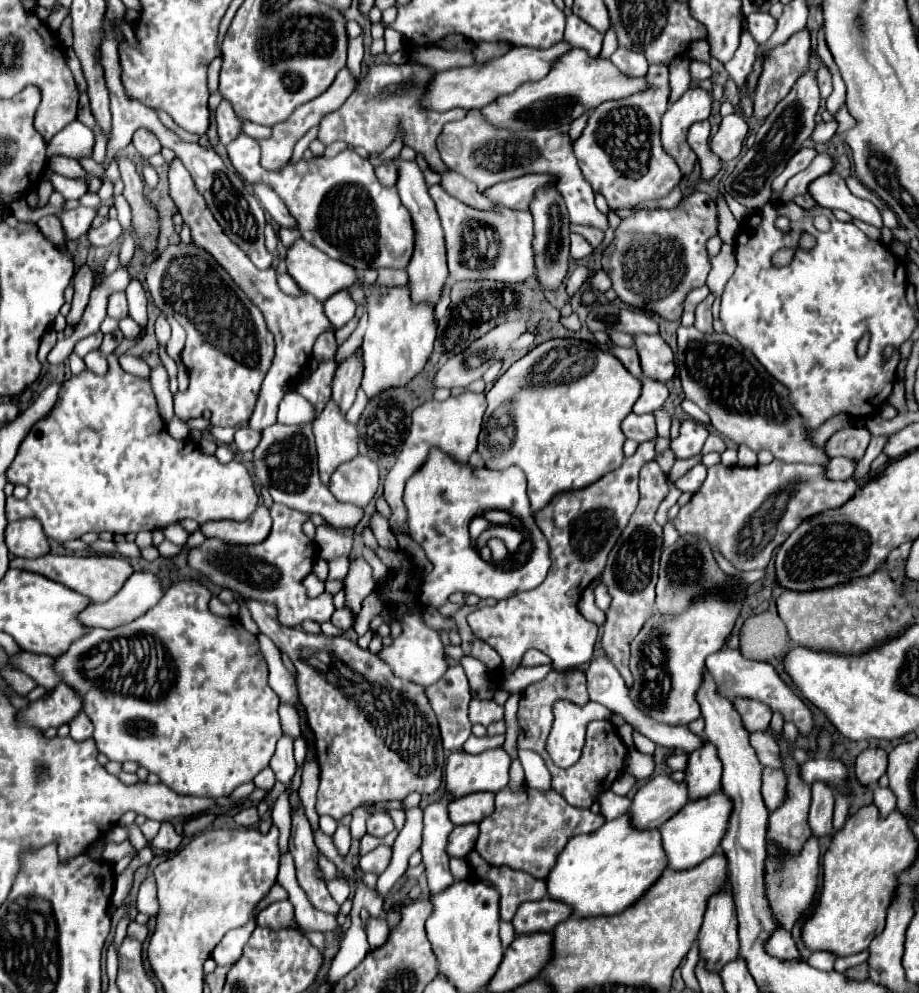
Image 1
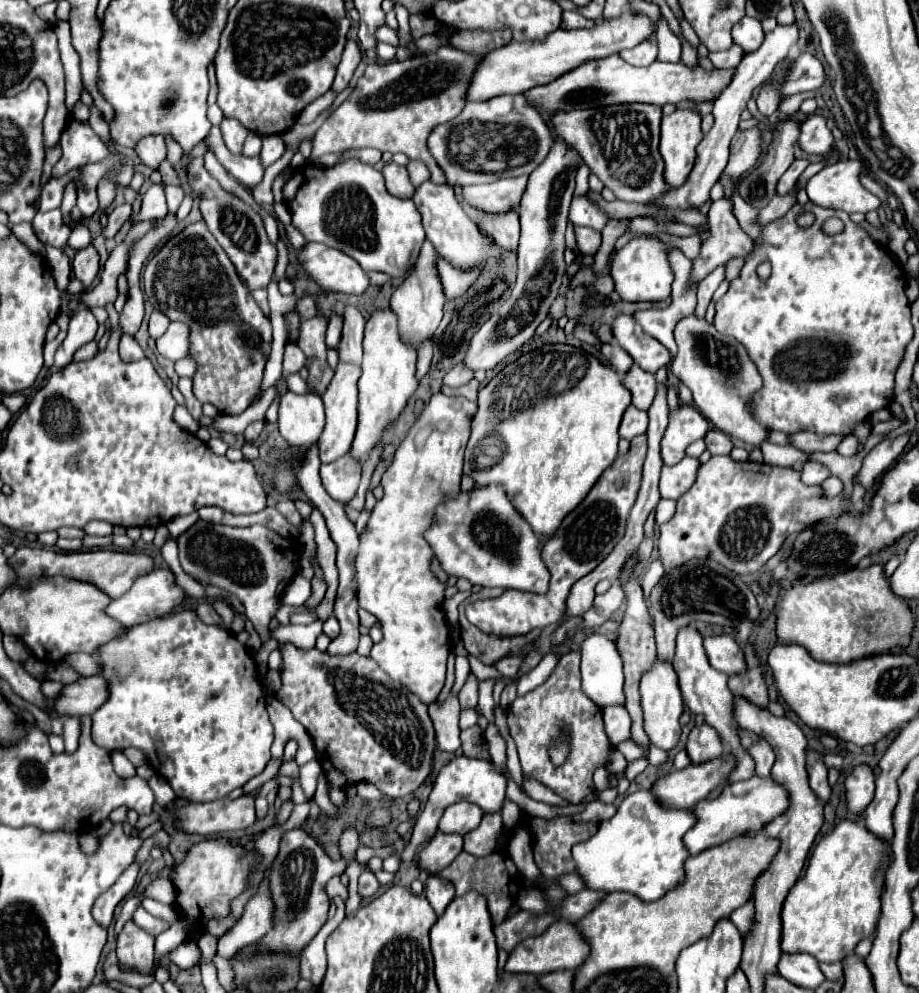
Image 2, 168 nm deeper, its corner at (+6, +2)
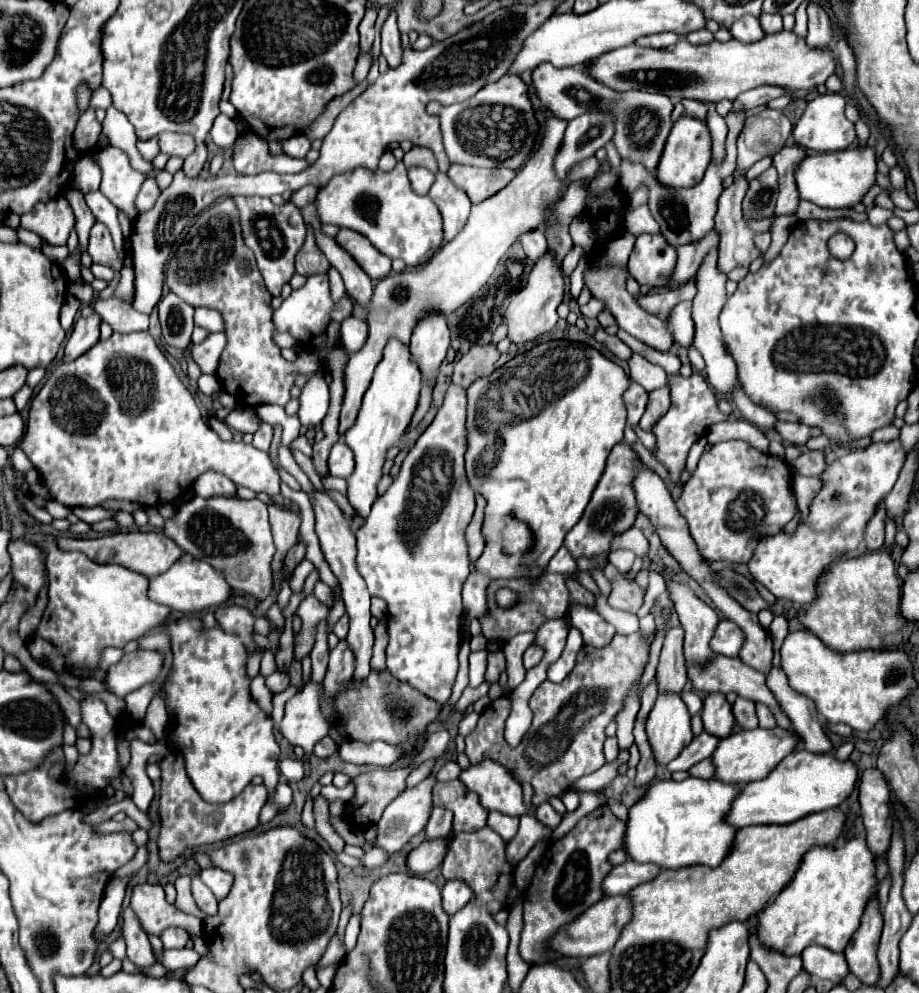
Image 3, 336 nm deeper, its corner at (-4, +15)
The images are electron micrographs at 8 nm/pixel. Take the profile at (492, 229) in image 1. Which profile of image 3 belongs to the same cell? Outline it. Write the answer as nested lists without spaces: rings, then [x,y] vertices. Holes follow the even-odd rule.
[[[436,173],[436,181],[432,183],[428,197],[442,213],[444,241],[452,241],[452,237],[456,237],[466,225],[470,215],[470,197],[464,193],[464,189],[456,187],[446,173]]]

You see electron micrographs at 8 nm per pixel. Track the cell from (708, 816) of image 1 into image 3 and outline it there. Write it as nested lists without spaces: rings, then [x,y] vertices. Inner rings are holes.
[[[806,749],[790,753],[770,771],[768,777],[742,785],[738,797],[730,805],[726,823],[730,823],[736,829],[764,823],[786,825],[808,813],[840,805],[852,793],[856,777],[858,777],[856,765],[850,761],[838,761],[834,753],[814,755]]]

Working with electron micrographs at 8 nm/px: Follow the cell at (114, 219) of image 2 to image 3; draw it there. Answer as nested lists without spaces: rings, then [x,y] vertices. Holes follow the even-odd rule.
[[[148,177],[142,183],[142,189],[140,189],[138,197],[134,199],[134,207],[138,209],[138,213],[144,213],[146,209],[150,209],[154,205],[154,201],[158,199],[158,193],[160,193],[160,189],[158,189],[156,181],[152,177]]]

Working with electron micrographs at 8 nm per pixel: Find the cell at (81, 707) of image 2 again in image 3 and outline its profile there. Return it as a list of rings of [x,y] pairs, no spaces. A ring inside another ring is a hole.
[[[134,651],[124,655],[118,663],[108,667],[104,685],[110,693],[118,697],[126,697],[138,687],[152,683],[158,679],[162,671],[164,655],[160,651]]]

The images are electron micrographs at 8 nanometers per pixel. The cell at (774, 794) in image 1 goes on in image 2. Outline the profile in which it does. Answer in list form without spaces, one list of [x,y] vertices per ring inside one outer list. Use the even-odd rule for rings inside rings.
[[[760,738],[756,742],[756,746],[752,746],[748,752],[750,752],[750,756],[752,756],[754,764],[756,764],[756,774],[758,776],[768,776],[772,764],[774,764],[772,746],[768,746],[768,742],[764,742],[764,738]]]

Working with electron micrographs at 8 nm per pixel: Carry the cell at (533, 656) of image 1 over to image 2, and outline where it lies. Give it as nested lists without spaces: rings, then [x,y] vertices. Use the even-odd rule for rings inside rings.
[[[506,656],[506,658],[498,660],[494,666],[504,678],[512,678],[512,676],[516,676],[516,672],[520,668],[520,662],[522,662],[520,656]]]

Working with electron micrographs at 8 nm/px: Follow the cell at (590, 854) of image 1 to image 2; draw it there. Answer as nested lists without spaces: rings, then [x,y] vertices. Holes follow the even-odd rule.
[[[640,790],[626,796],[616,814],[610,820],[600,822],[598,832],[590,840],[576,844],[572,848],[572,858],[576,862],[578,874],[586,882],[586,888],[604,892],[630,892],[646,902],[654,902],[668,890],[674,890],[674,886],[680,886],[680,882],[684,882],[684,862],[690,854],[682,838],[694,824],[696,816],[692,816],[692,810],[664,808],[650,790]]]

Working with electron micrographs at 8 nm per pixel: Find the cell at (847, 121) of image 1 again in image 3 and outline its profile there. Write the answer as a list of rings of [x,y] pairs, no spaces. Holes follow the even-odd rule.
[[[795,214],[781,215],[774,218],[769,230],[772,242],[768,251],[763,255],[765,263],[773,261],[778,256],[796,223],[798,223],[798,220]]]

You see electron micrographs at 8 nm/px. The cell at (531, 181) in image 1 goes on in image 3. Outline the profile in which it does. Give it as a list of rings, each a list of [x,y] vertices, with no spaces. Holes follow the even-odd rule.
[[[452,165],[448,177],[468,193],[472,203],[478,203],[504,189],[504,185],[508,185],[516,177],[516,171],[506,167],[480,169],[468,165]]]

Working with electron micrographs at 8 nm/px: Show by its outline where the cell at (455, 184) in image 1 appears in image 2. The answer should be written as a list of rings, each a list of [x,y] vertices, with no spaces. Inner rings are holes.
[[[456,186],[456,198],[460,200],[462,208],[466,210],[466,214],[474,220],[474,222],[482,222],[482,226],[488,230],[488,234],[496,240],[496,244],[500,244],[504,250],[516,254],[516,246],[518,246],[518,238],[520,238],[520,224],[518,224],[518,214],[516,212],[508,212],[508,214],[484,214],[474,210],[472,206],[468,206],[462,196],[460,196],[460,186]]]

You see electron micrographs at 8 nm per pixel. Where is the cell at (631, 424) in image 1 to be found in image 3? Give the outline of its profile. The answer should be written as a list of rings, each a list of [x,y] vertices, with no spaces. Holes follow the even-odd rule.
[[[632,383],[628,387],[628,391],[624,393],[624,403],[626,403],[626,409],[628,409],[628,425],[632,425],[632,427],[638,425],[640,417],[646,411],[646,405],[648,405],[646,389],[642,389],[638,383]]]

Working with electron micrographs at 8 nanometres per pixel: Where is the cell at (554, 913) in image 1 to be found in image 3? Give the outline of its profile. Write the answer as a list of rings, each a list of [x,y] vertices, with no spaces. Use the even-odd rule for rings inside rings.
[[[624,861],[622,865],[614,867],[602,881],[604,895],[626,895],[632,887],[640,885],[642,881],[650,881],[658,869],[654,865],[634,865],[632,861]]]

